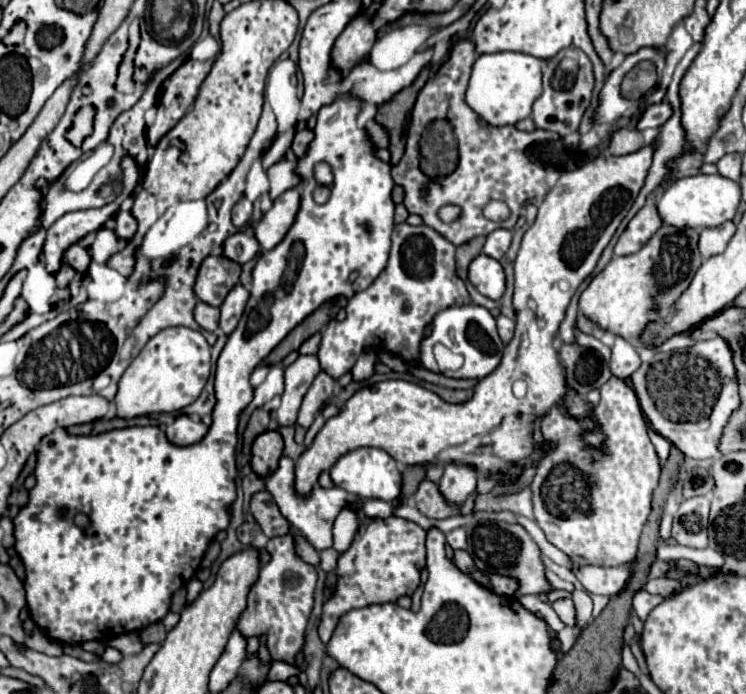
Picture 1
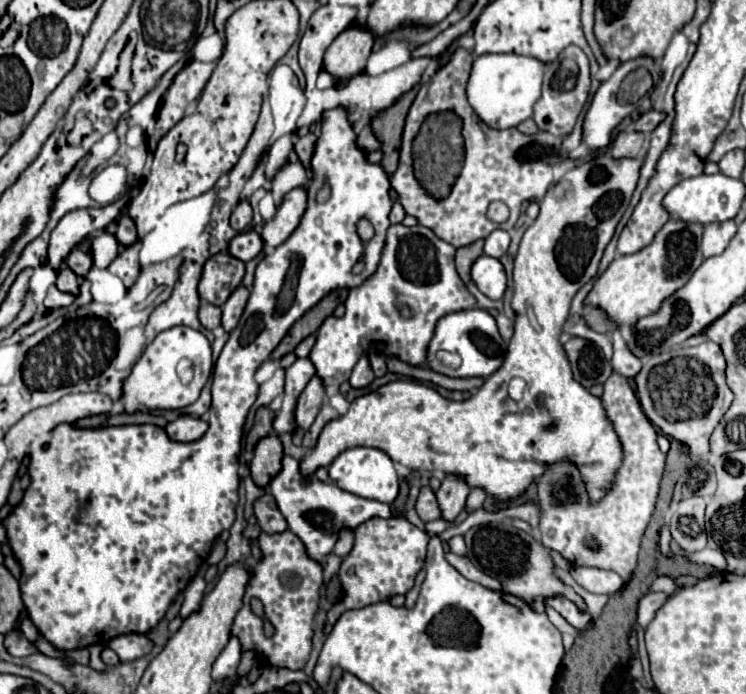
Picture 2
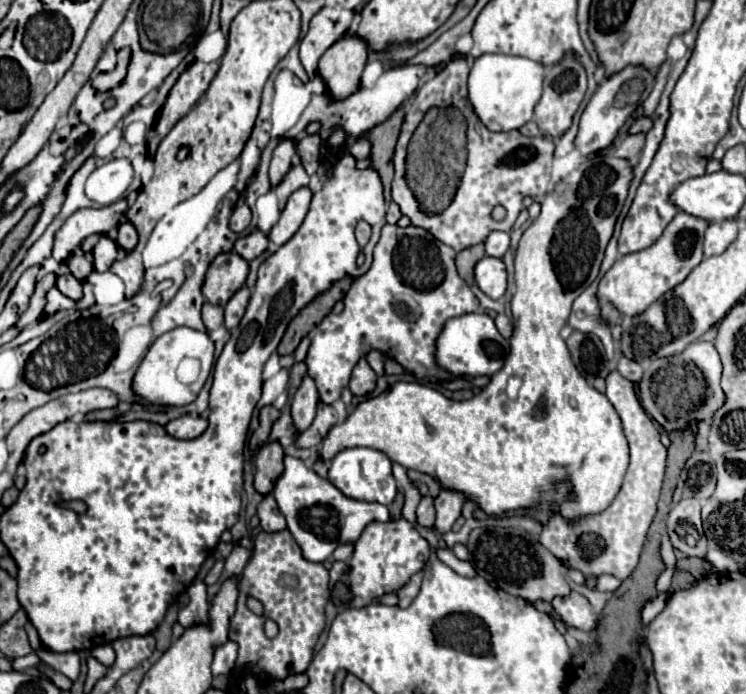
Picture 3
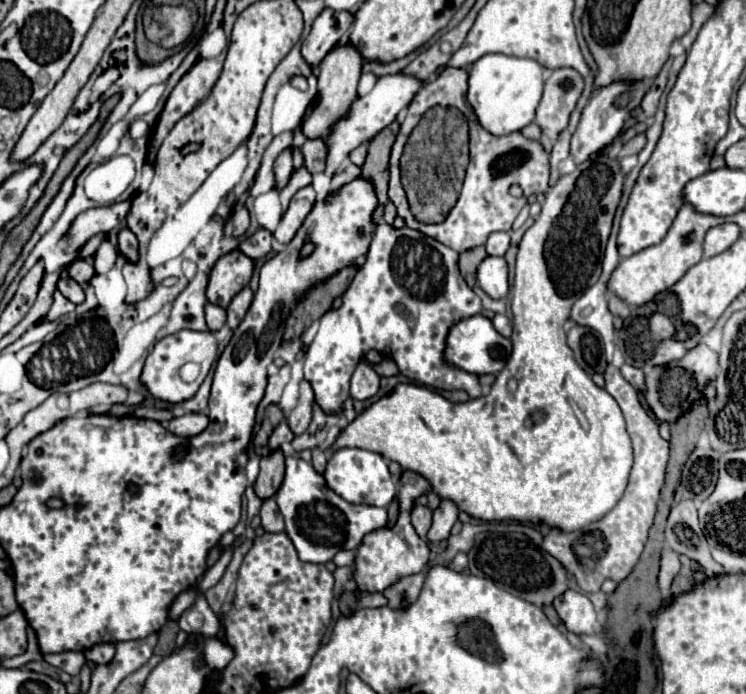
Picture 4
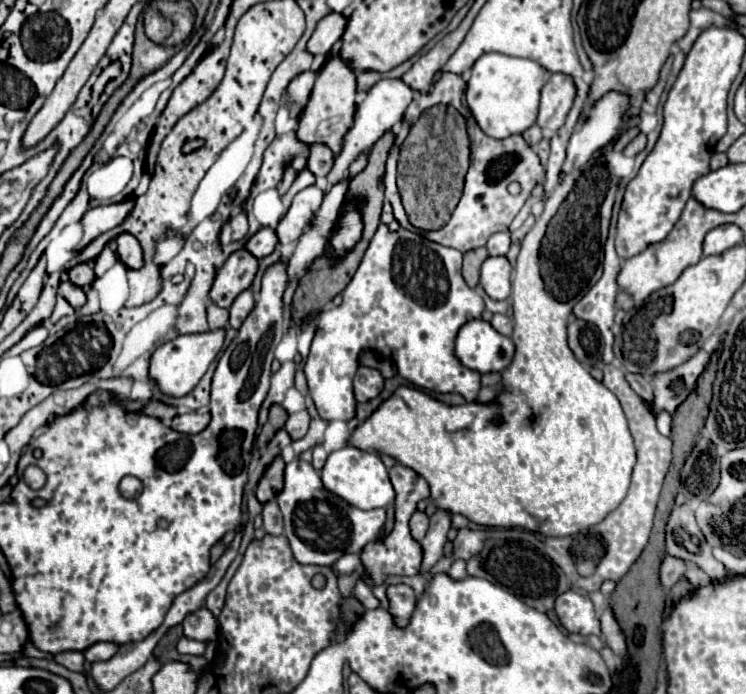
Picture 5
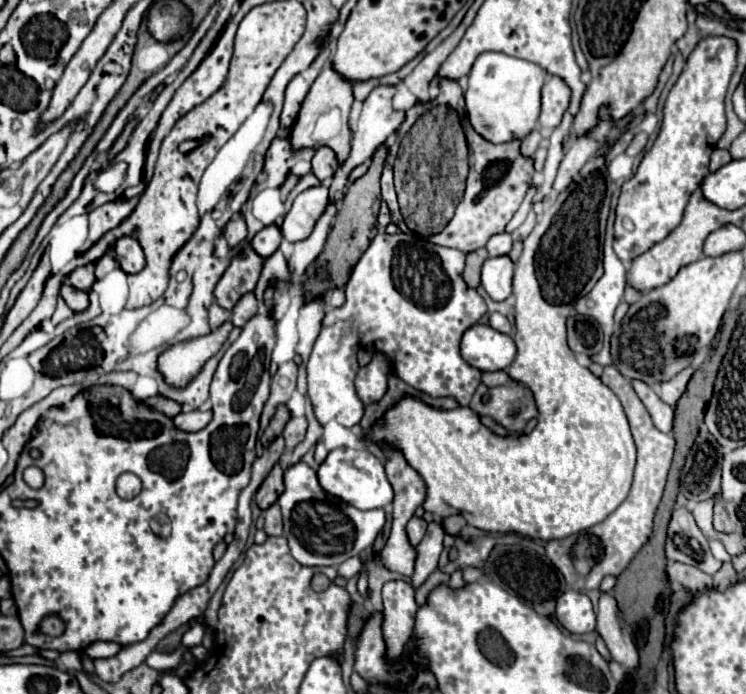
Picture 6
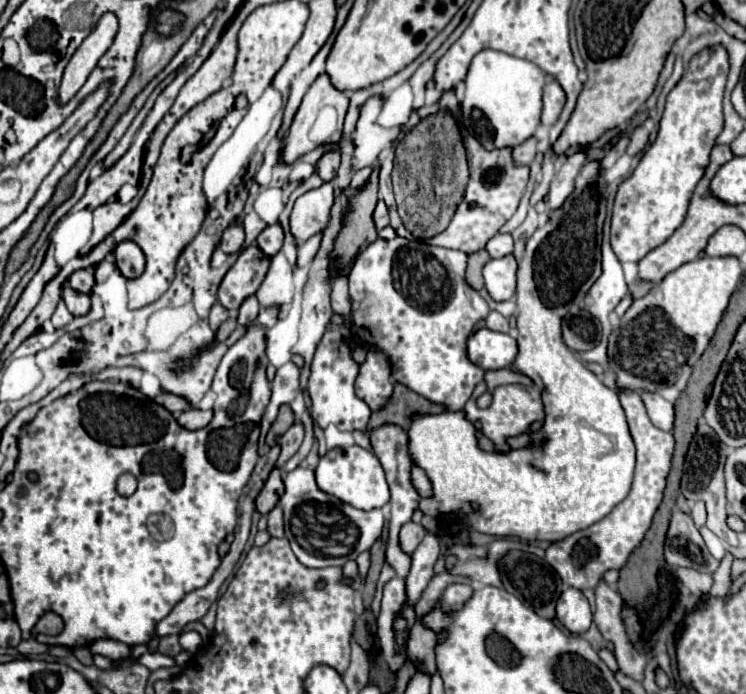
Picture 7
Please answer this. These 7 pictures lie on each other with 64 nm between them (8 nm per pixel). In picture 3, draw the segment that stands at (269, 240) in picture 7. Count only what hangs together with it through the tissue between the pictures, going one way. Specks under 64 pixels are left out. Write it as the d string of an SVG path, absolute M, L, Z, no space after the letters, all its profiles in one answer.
M260 230L250 232L250 234L244 236L244 238L238 238L236 244L234 244L234 250L236 250L240 256L244 256L248 262L254 260L256 256L260 256L266 248L268 248L268 236L266 236L264 232L260 232Z

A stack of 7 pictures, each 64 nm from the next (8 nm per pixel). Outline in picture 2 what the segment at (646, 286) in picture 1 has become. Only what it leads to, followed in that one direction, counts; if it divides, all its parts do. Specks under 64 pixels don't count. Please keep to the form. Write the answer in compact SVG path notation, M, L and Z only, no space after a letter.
M670 218L650 246L612 260L608 270L596 280L592 292L588 294L588 306L604 308L618 324L634 324L640 316L656 312L662 300L682 288L690 280L692 272L702 264L704 256L700 250L700 240L702 224Z

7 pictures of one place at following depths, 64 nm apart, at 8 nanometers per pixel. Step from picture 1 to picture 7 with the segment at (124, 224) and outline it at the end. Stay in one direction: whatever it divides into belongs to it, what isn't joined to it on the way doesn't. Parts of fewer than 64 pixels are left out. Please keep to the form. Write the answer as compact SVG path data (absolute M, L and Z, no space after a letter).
M122 242L114 250L114 262L126 278L138 278L144 272L144 252L134 242Z

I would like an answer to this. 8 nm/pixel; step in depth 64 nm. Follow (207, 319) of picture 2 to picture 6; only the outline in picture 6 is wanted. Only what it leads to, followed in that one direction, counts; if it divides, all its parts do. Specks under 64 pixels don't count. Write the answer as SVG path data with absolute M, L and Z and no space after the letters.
M216 302L210 306L210 328L212 330L216 330L222 322L226 322L230 318L230 312L228 310L224 310L224 308L220 308Z

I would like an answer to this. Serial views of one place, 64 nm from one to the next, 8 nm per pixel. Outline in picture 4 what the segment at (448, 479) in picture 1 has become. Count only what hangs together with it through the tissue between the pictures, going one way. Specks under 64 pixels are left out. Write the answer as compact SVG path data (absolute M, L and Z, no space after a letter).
M442 500L440 506L434 510L434 518L432 518L432 528L426 534L426 542L442 542L450 536L450 528L454 526L454 522L458 520L458 508L456 504L452 504L450 500Z

